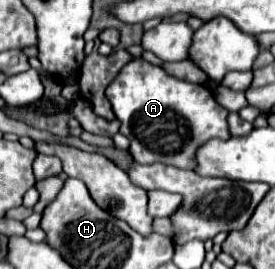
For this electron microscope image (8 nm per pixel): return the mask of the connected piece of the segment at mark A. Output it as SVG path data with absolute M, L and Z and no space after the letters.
M135 59L121 73L115 77L115 81L107 89L107 99L113 105L115 117L121 121L121 133L129 139L129 151L133 159L141 165L151 165L151 163L163 163L163 165L173 165L179 169L195 169L197 165L197 149L205 145L211 139L229 139L229 123L227 115L229 111L223 109L215 97L213 91L207 89L205 85L195 85L183 79L177 79L169 75L163 67L151 65L145 59Z

